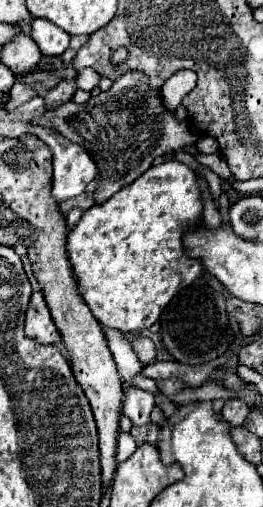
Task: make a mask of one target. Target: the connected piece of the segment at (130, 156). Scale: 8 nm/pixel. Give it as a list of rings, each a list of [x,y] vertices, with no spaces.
[[[127,72],[121,78],[117,78],[113,82],[113,88],[109,92],[101,92],[99,96],[91,98],[85,104],[75,104],[75,102],[67,102],[59,108],[47,110],[43,116],[39,116],[35,120],[41,126],[53,128],[57,132],[61,132],[65,138],[81,144],[97,162],[99,166],[99,178],[97,178],[97,204],[105,202],[107,196],[113,196],[115,192],[119,192],[119,188],[131,184],[133,180],[137,180],[143,172],[147,172],[153,166],[153,160],[163,156],[169,150],[181,150],[187,144],[193,144],[197,140],[195,128],[189,122],[177,122],[173,112],[167,112],[167,108],[161,102],[159,92],[149,94],[147,92],[147,84],[145,84],[145,76],[139,72]]]

